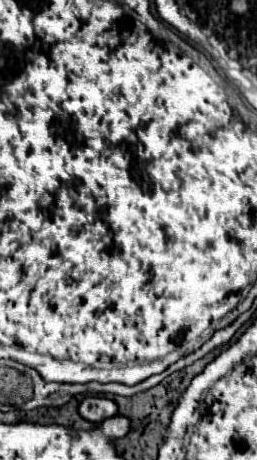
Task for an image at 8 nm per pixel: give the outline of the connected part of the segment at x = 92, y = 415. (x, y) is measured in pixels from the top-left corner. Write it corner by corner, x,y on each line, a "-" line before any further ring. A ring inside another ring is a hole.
87,395
79,405
81,417
85,417
87,421
93,421
93,423
101,423
107,417
117,415
117,411
119,411
117,403
113,399
101,397
101,395

